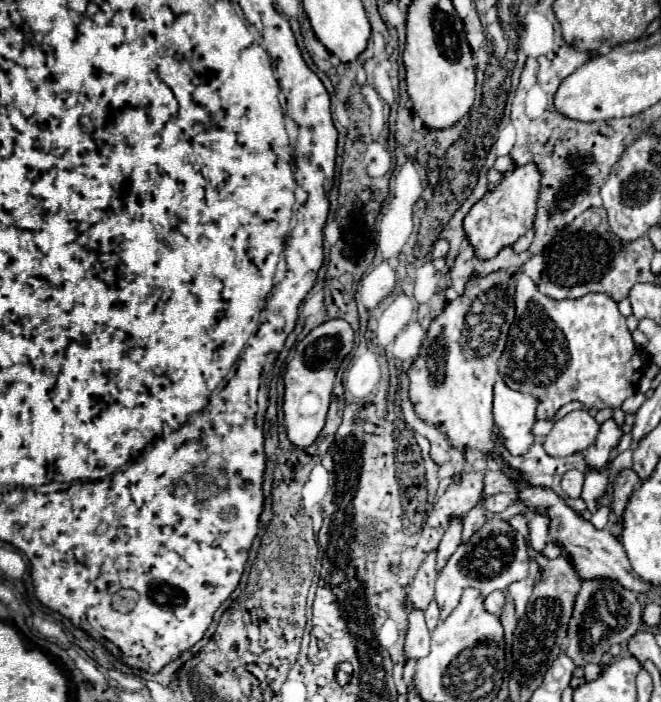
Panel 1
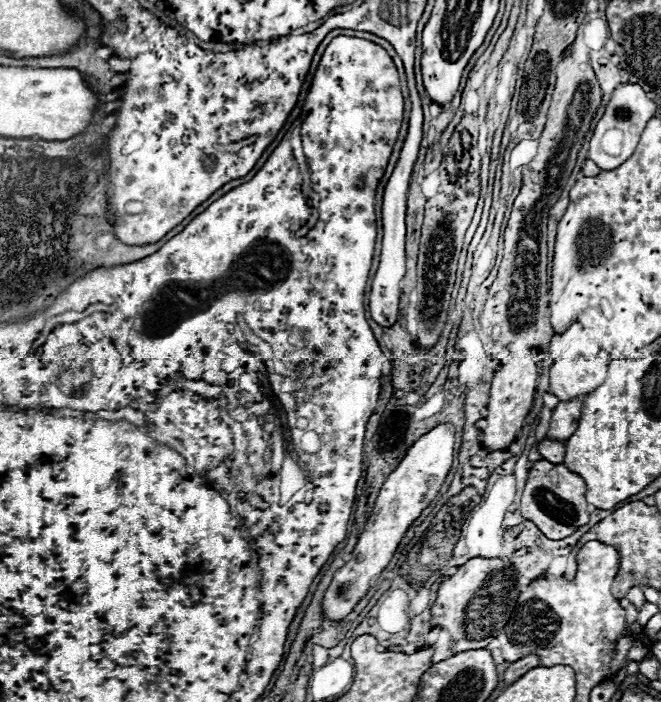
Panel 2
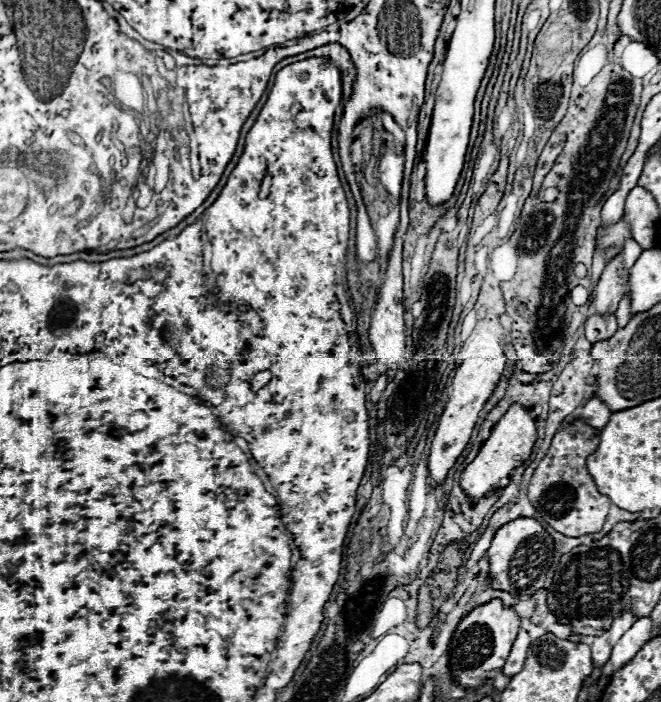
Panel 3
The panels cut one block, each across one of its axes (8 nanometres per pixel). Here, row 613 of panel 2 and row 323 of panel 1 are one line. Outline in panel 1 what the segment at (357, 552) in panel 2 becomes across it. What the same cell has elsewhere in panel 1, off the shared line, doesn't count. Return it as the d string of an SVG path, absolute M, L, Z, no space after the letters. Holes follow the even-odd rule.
M334 318L318 328L314 328L304 340L296 346L296 356L290 362L286 374L284 374L284 420L288 438L294 446L306 448L316 442L318 434L324 428L332 390L336 382L336 372L344 360L354 348L354 330L346 320Z

